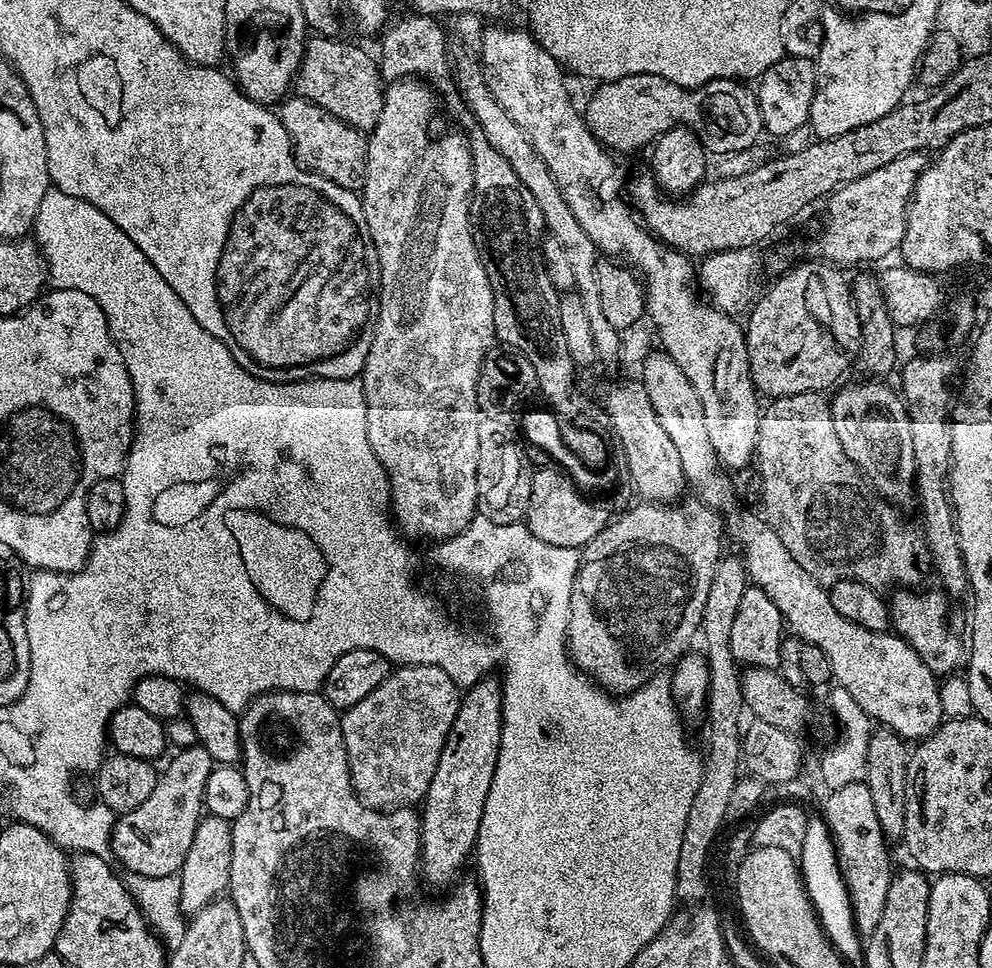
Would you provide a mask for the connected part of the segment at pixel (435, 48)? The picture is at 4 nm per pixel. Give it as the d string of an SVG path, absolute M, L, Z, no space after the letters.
M419 14L407 15L402 17L401 20L393 19L383 29L382 35L379 37L381 40L380 56L378 52L378 67L381 77L388 82L407 80L409 78L419 78L425 82L444 80L446 78L448 80L450 76L450 56L447 56L448 40L444 37L444 28L440 25L442 24L441 21L434 16L422 16Z

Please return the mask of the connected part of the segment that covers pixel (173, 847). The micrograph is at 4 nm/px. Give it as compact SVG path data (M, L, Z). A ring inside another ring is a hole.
M200 744L189 748L179 749L176 757L165 766L164 772L157 779L150 798L138 806L138 810L117 815L112 826L111 855L116 855L115 863L125 868L125 873L134 876L149 876L150 878L166 878L179 873L182 862L186 862L186 854L190 850L190 842L194 842L194 830L198 830L204 807L204 791L206 790L206 778L210 778L214 761L210 753Z

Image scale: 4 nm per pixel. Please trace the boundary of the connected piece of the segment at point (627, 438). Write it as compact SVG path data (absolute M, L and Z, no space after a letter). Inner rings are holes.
M634 379L614 385L602 399L602 407L618 441L623 467L624 464L628 467L628 476L640 495L637 497L644 502L679 501L685 495L684 490L686 491L681 457L673 439L666 434L665 427L659 422L643 384Z

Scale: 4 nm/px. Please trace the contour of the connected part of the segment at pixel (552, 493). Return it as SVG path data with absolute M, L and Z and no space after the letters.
M537 467L532 474L532 493L526 517L528 529L534 538L542 538L542 542L550 542L550 546L583 549L610 523L607 510L592 500L595 499L577 488L559 467Z

